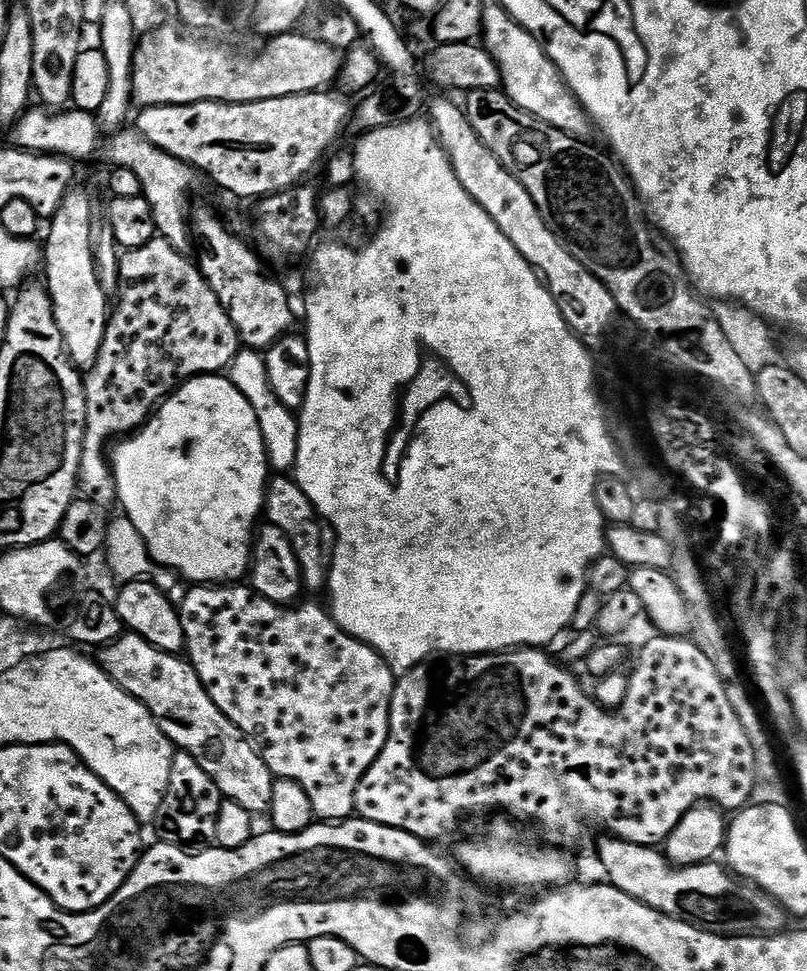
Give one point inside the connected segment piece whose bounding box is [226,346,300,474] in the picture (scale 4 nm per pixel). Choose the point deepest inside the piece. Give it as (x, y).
(279, 424)

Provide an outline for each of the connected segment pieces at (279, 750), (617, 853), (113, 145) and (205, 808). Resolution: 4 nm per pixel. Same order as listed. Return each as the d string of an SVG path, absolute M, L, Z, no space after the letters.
M192 586L187 591L185 601L179 606L186 656L194 666L202 686L206 686L210 698L214 698L214 706L218 706L218 710L222 710L222 714L226 714L226 718L230 718L230 722L234 722L234 726L242 730L242 734L251 742L254 750L258 750L275 779L298 782L298 786L302 786L302 790L310 794L310 806L314 806L317 821L339 822L349 819L356 811L354 794L358 790L358 782L362 782L366 770L370 770L370 766L386 746L392 695L397 682L392 668L373 648L341 630L332 621L327 607L319 608L316 604L304 604L305 602L295 606L275 604L262 598L262 594L258 594L250 586Z
M611 834L605 835L603 838L605 840L597 846L596 852L600 855L600 864L604 867L605 874L608 875L605 876L607 883L662 914L679 920L689 920L692 924L699 924L709 932L718 932L722 936L779 936L789 927L789 913L784 911L784 907L774 897L761 892L756 885L740 879L723 863L709 862L677 868L675 864L669 864L668 857L659 847L647 848L641 844L620 840Z
M121 130L107 137L108 145L104 152L108 155L109 165L126 170L134 170L138 182L142 182L142 195L150 202L150 210L154 210L156 231L161 237L168 238L173 234L172 228L185 227L190 216L188 195L196 188L198 173L192 165L166 154L166 150L158 150L146 138L142 138L135 130Z
M177 751L170 766L170 786L166 786L162 806L158 806L154 821L154 829L160 835L157 837L165 844L185 850L203 850L215 845L214 826L218 824L221 803L220 791L214 786L210 774L206 774L190 754Z

